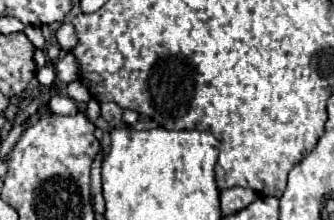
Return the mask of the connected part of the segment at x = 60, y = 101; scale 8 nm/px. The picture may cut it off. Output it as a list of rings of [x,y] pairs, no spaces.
[[[52,96],[50,102],[48,102],[50,110],[56,112],[56,114],[74,114],[76,112],[76,102],[68,96]]]

